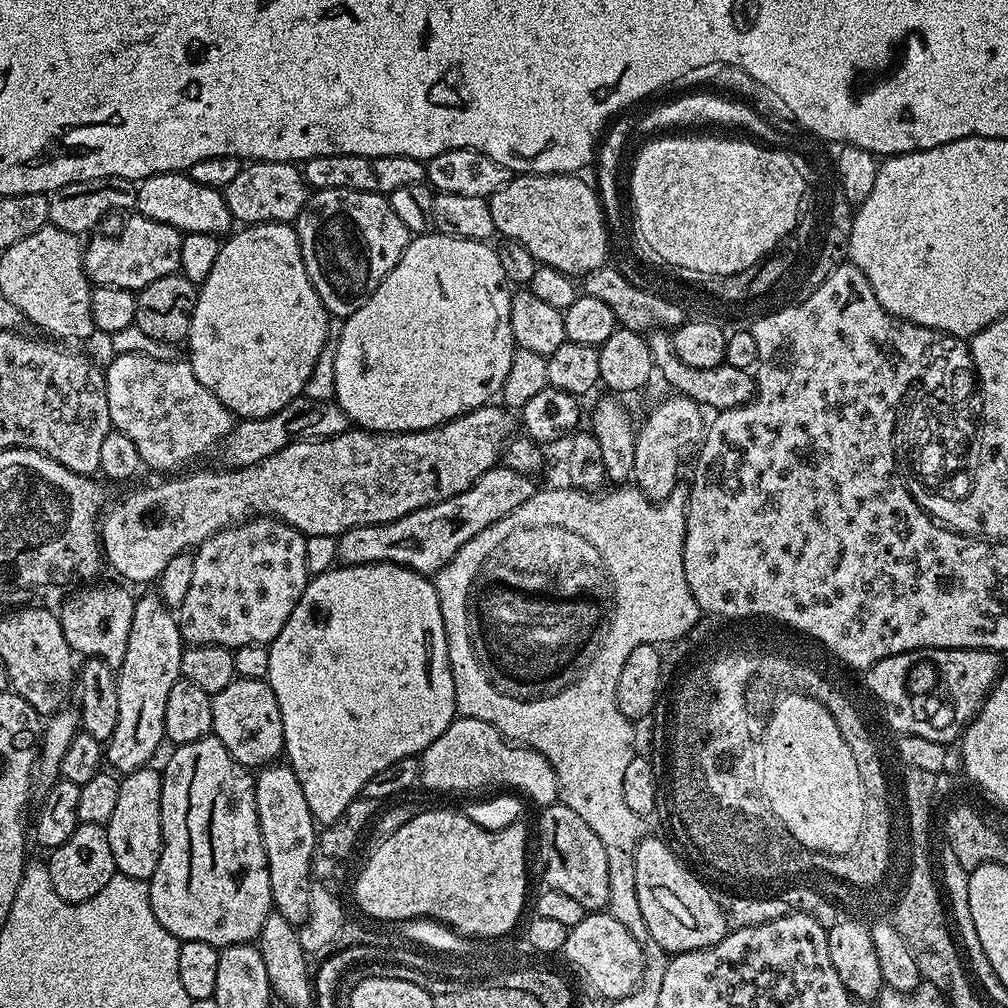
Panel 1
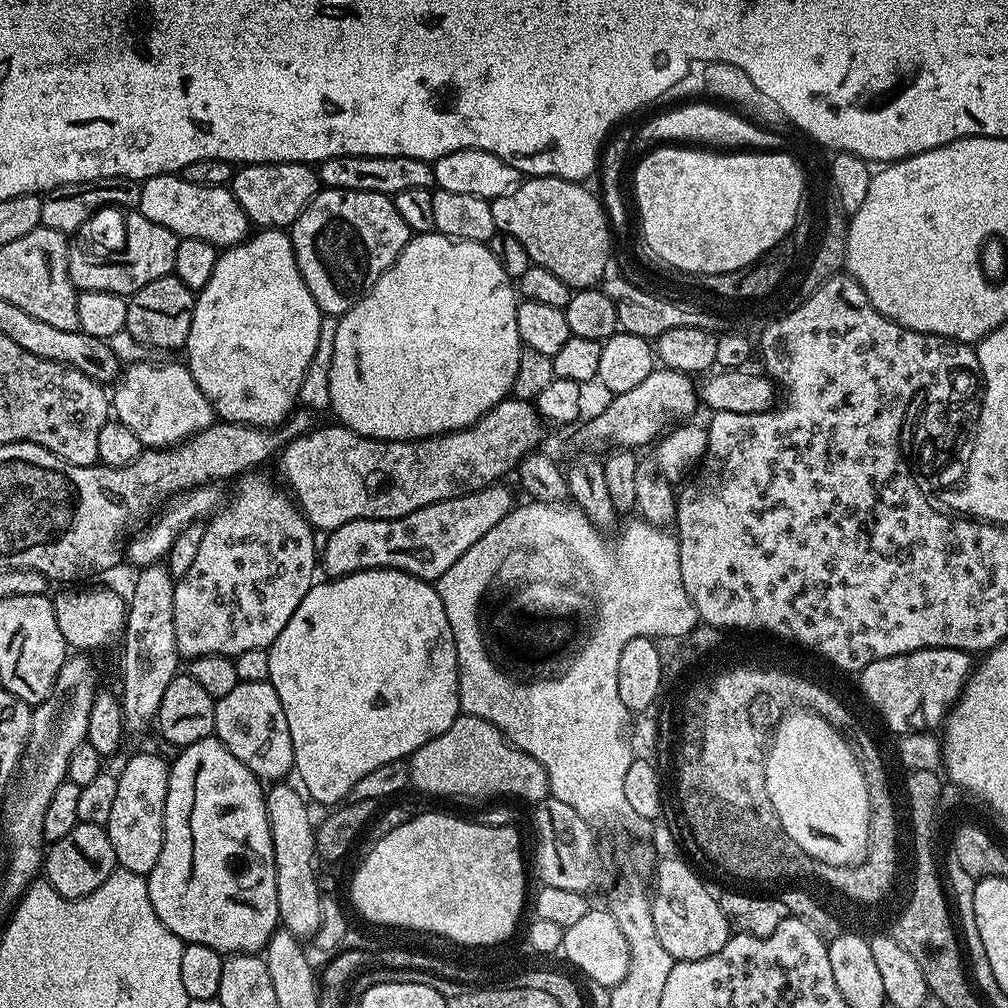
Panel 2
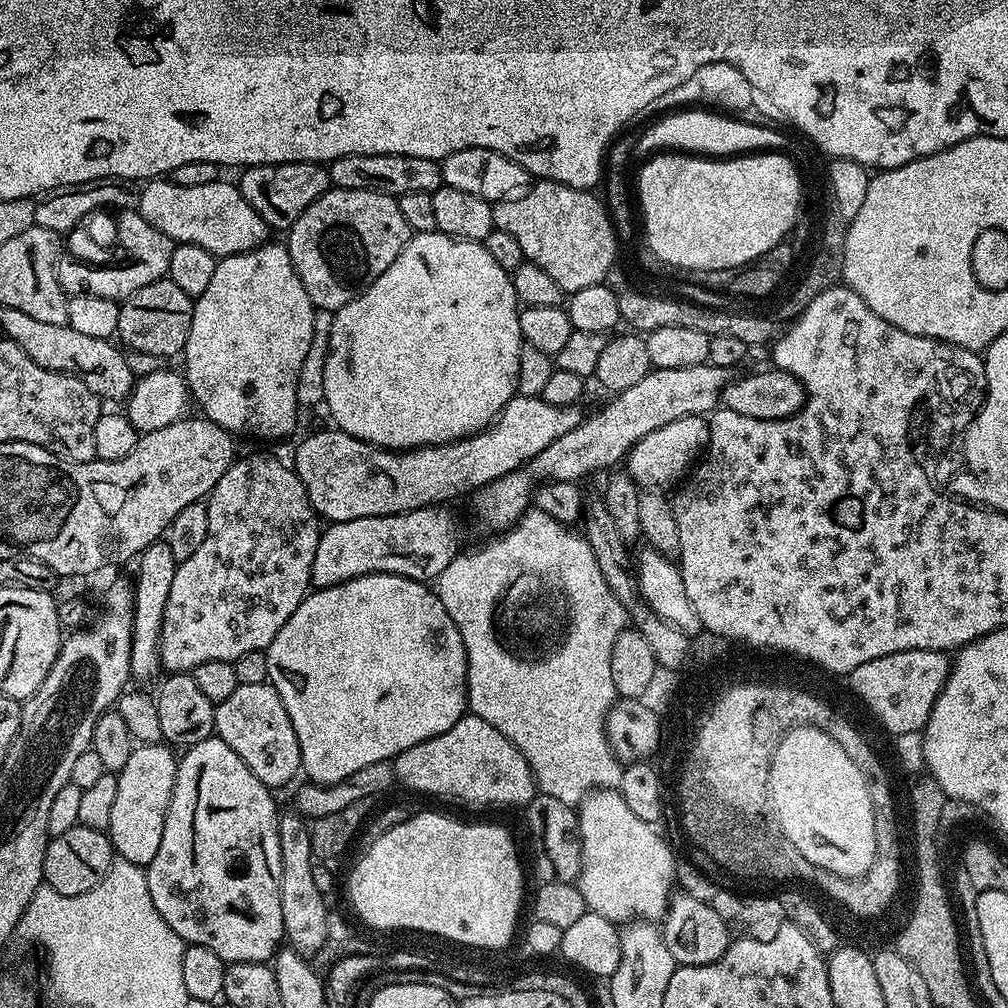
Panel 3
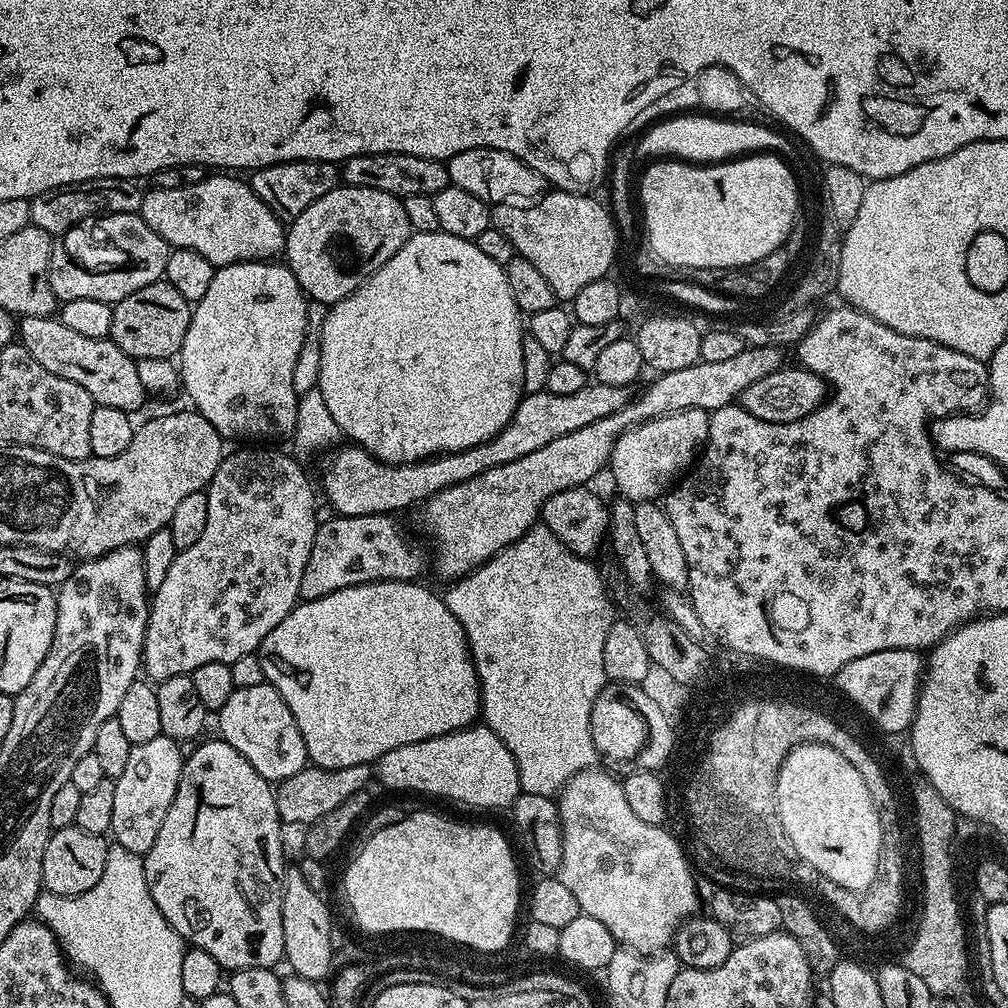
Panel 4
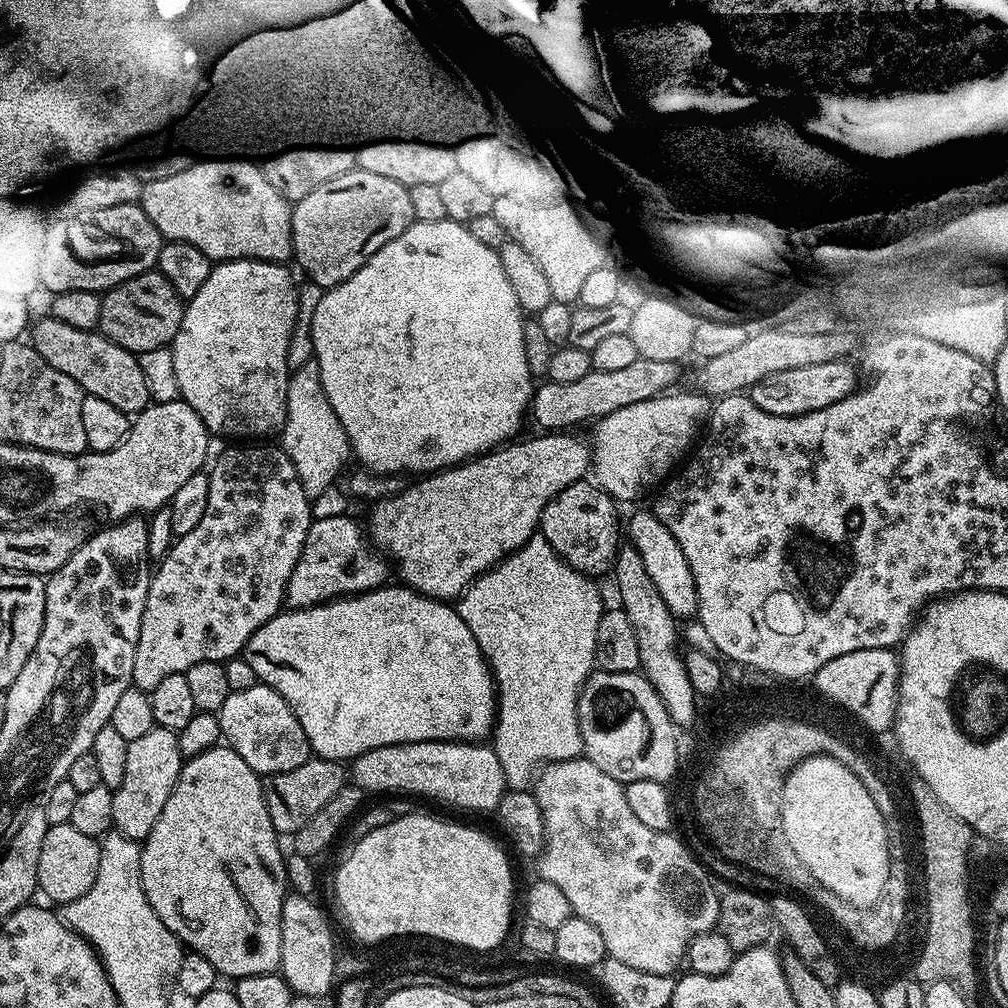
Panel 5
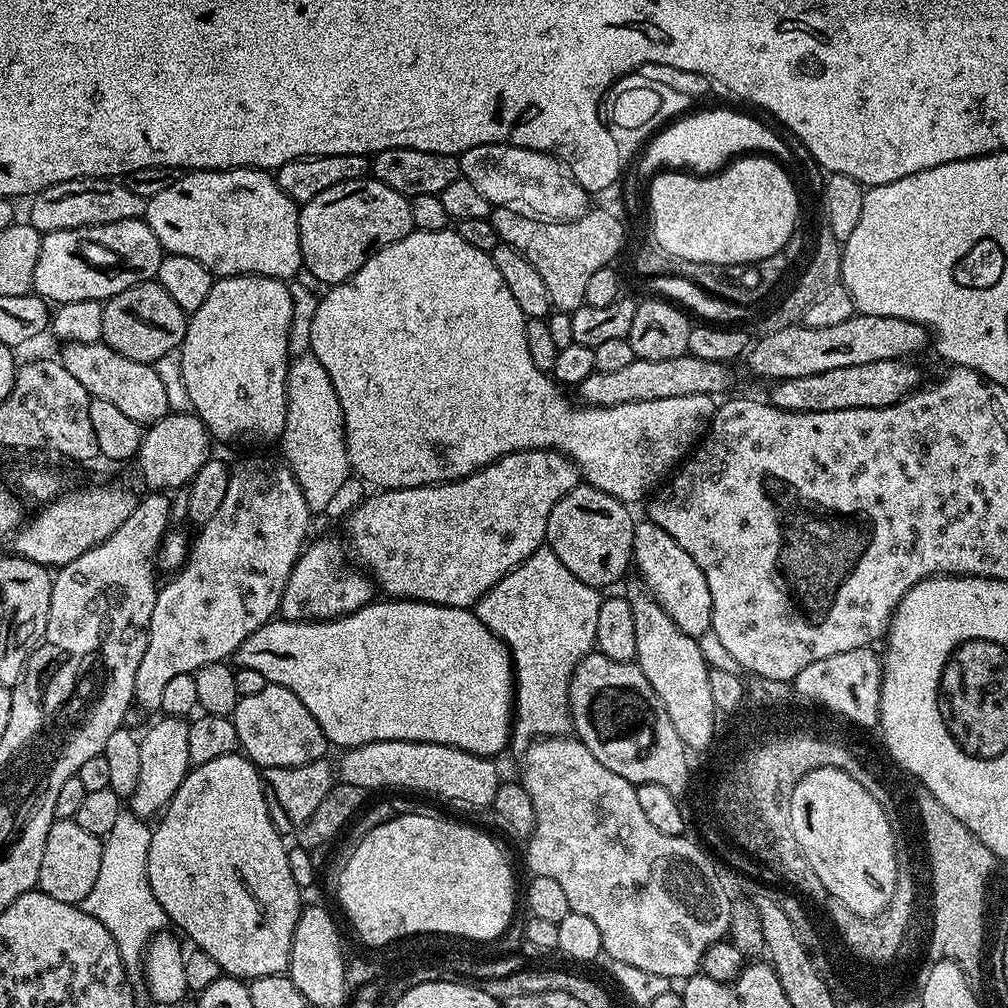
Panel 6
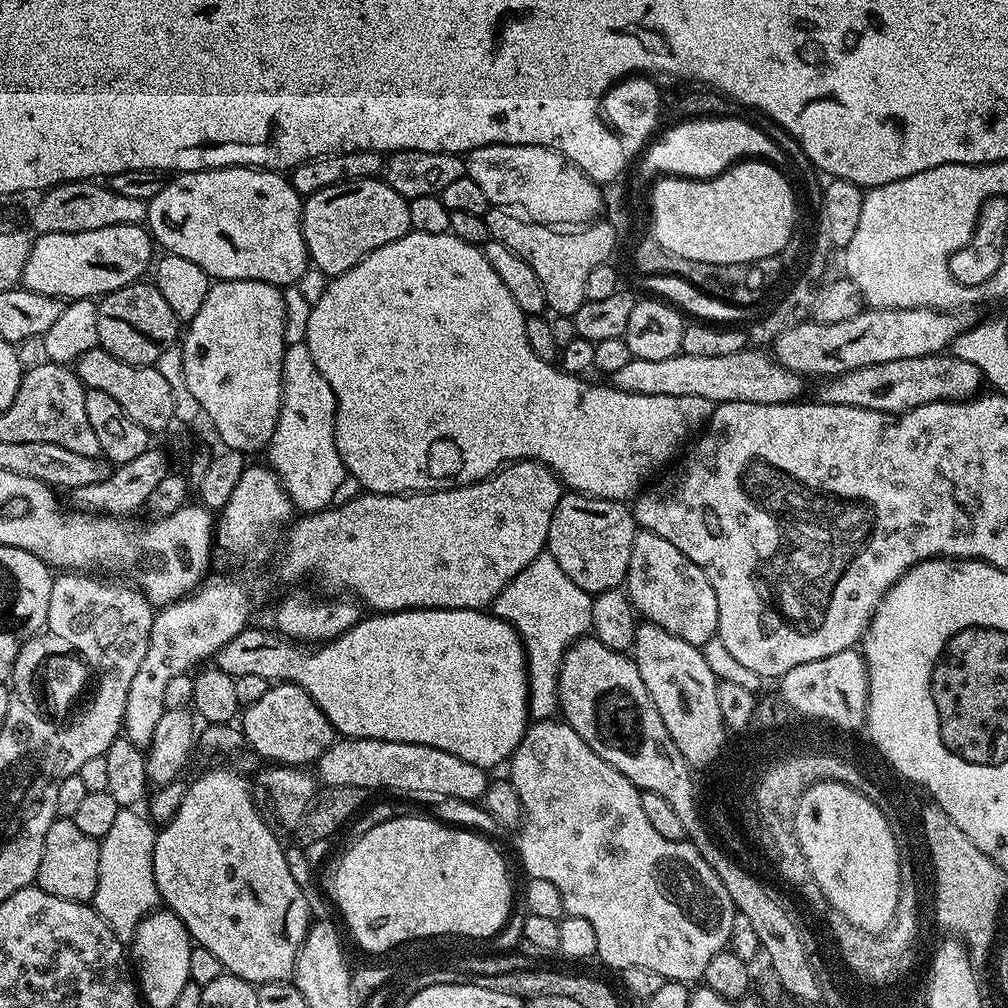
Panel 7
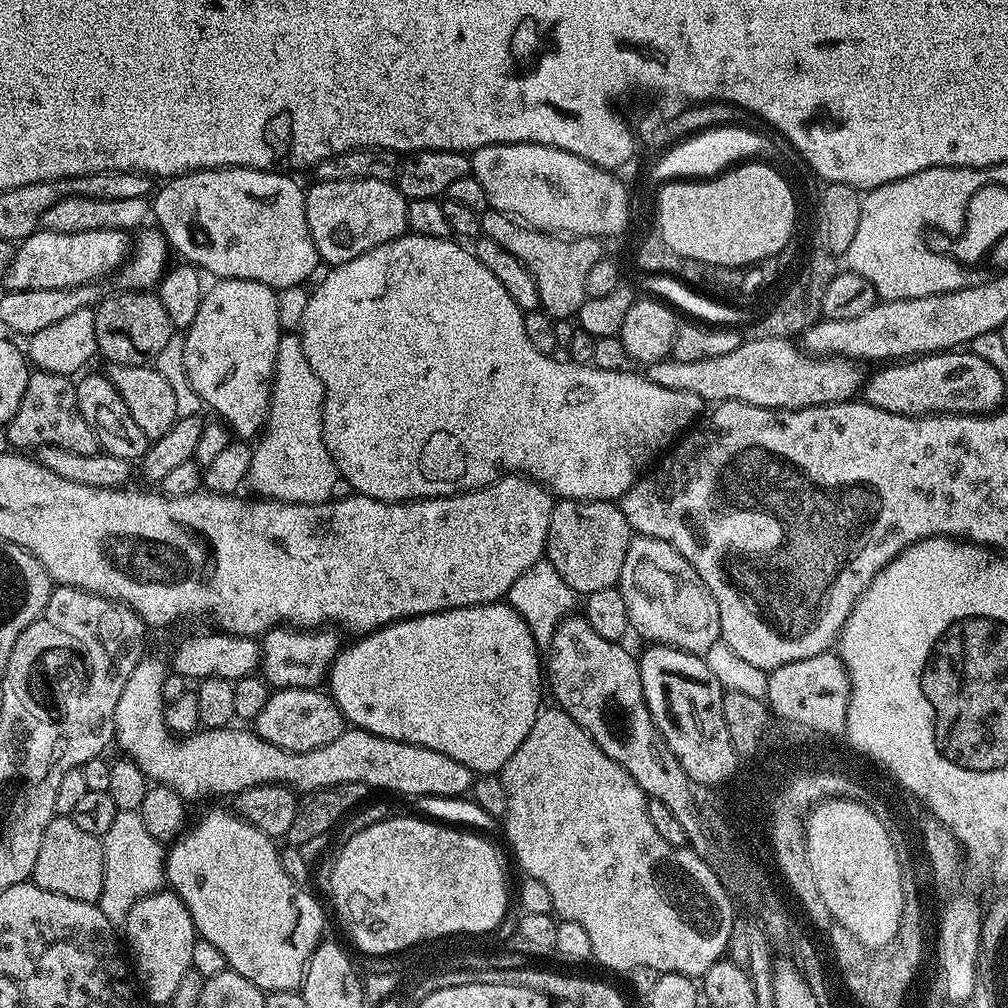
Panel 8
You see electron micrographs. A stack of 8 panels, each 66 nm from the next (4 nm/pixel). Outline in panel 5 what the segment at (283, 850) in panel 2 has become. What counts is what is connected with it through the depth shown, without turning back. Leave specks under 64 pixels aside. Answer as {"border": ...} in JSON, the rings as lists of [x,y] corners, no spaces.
{"border":[[[288,894],[282,906],[282,954],[279,971],[296,996],[324,998],[337,983],[332,977],[332,944],[337,937],[332,932],[328,916],[315,904],[312,896]]]}

